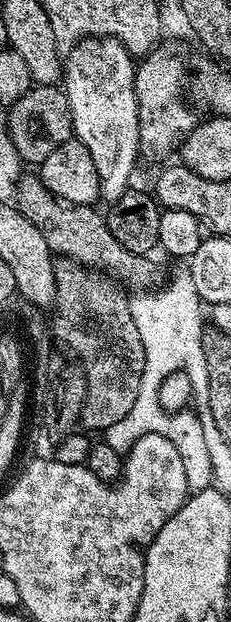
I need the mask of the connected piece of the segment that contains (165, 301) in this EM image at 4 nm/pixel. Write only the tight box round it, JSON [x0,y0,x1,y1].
[103,269,214,492]

